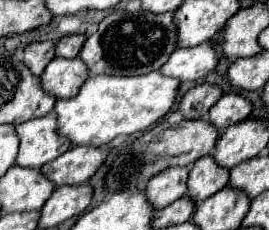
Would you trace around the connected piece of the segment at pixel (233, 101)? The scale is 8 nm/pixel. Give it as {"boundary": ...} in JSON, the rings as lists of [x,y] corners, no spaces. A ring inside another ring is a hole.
{"boundary":[[[225,94],[211,110],[209,110],[209,122],[217,126],[219,130],[225,130],[231,124],[237,124],[245,120],[253,110],[253,102],[241,94]]]}

